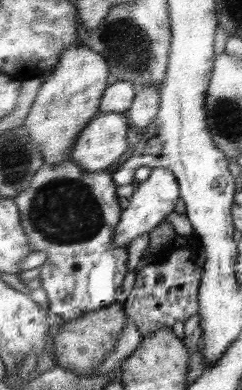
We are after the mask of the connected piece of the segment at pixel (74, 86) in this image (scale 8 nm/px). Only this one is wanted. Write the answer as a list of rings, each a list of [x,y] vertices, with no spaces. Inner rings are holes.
[[[80,43],[65,48],[51,71],[52,74],[39,87],[24,120],[27,134],[40,146],[42,162],[49,165],[69,159],[81,131],[96,118],[107,90],[109,66],[102,54]]]

